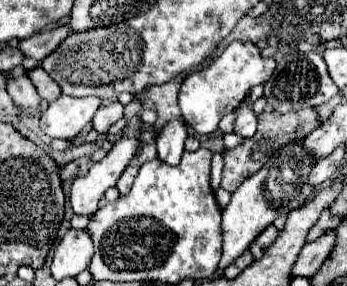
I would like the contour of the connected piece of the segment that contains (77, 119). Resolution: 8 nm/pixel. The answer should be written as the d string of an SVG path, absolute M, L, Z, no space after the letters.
M61 94L57 100L49 102L49 108L41 116L41 130L49 138L75 138L87 124L91 124L101 100L73 98Z

